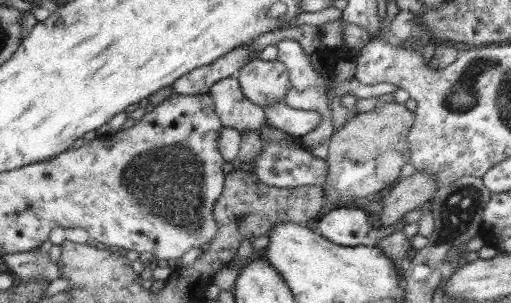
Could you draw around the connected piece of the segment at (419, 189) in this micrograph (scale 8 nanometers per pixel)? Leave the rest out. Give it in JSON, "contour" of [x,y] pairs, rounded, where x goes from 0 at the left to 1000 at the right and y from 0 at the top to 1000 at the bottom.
{"contour":[[[810,568],[783,597],[746,660],[748,696],[738,713],[744,749],[775,739],[798,700],[820,690],[834,663],[845,660],[853,630],[849,584]]]}

